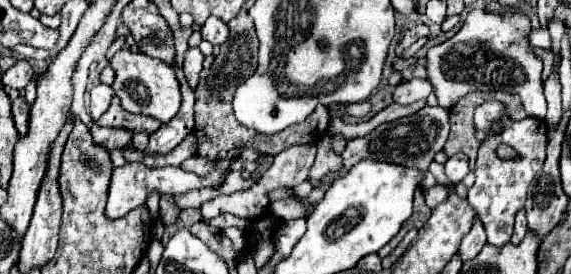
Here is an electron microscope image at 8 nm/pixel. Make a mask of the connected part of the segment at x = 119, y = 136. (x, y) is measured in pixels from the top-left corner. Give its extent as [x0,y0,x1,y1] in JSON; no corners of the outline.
[90,121,132,151]

